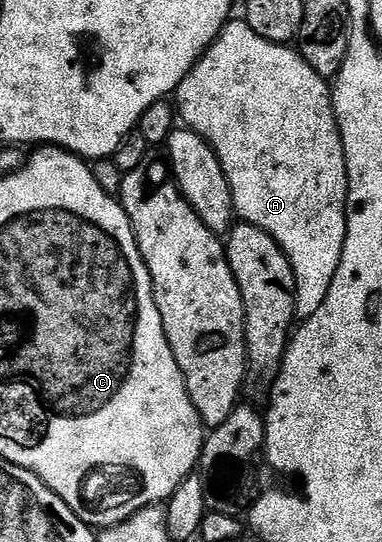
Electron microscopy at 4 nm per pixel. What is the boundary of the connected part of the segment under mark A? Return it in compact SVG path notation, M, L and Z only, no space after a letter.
M230 20L221 30L221 35L210 44L209 51L194 66L191 73L179 84L175 95L175 109L180 121L188 129L197 133L201 138L209 141L209 147L219 156L219 164L223 164L223 176L227 176L227 184L231 188L233 209L241 222L251 224L263 232L267 232L279 244L279 248L287 256L291 264L291 272L295 276L293 299L297 309L296 317L304 320L315 316L315 312L327 300L327 291L331 288L331 280L335 280L335 272L339 272L339 260L343 256L343 244L347 236L347 220L345 219L345 201L349 191L347 180L347 160L343 152L343 140L339 136L339 128L333 111L333 92L330 83L292 45L280 42L268 42L259 36L243 20Z

